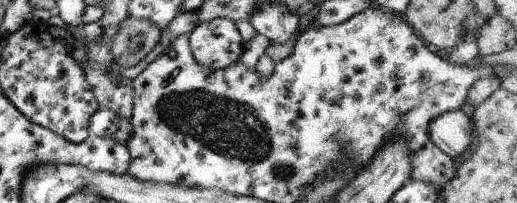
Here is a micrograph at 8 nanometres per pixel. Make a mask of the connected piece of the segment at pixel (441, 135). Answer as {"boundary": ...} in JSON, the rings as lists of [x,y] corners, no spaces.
{"boundary":[[[461,109],[444,112],[429,123],[430,139],[451,158],[461,156],[473,138],[473,127]]]}

